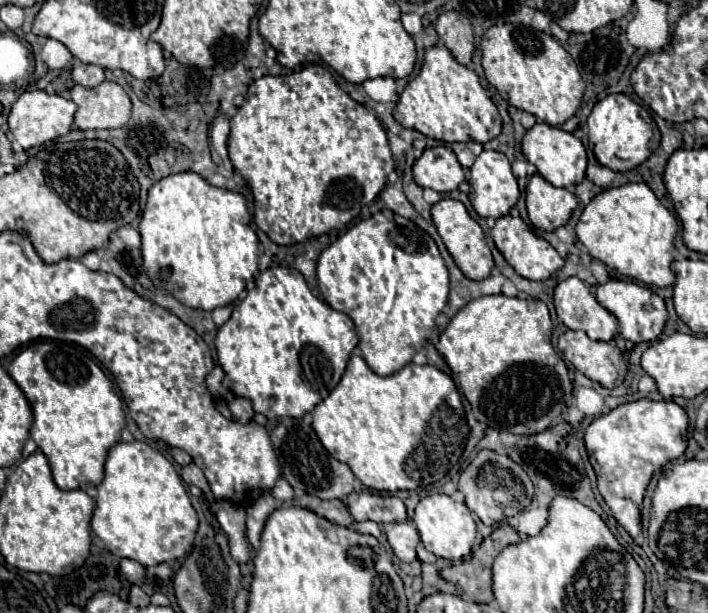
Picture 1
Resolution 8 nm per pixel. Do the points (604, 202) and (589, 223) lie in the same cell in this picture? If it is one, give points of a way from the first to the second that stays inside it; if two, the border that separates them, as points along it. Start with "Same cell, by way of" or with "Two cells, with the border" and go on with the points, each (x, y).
Same cell, by way of (593, 213), (592, 225)

